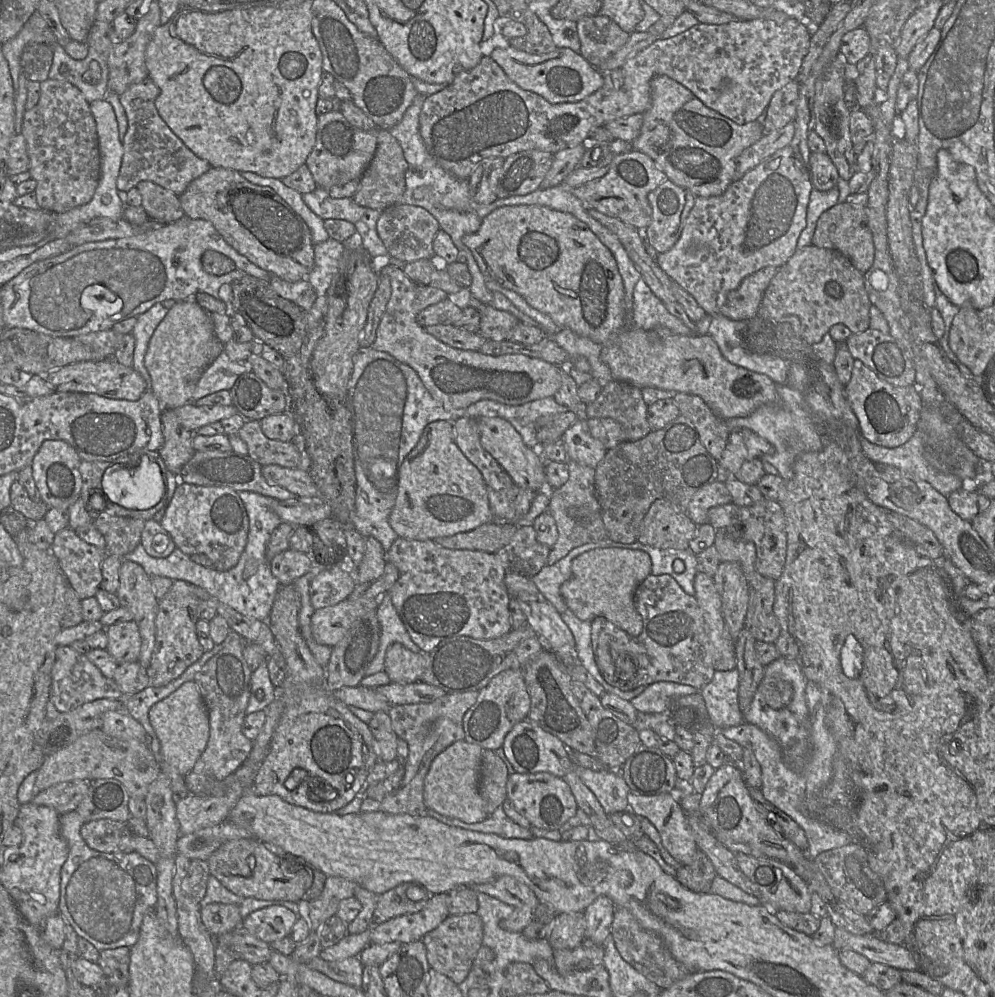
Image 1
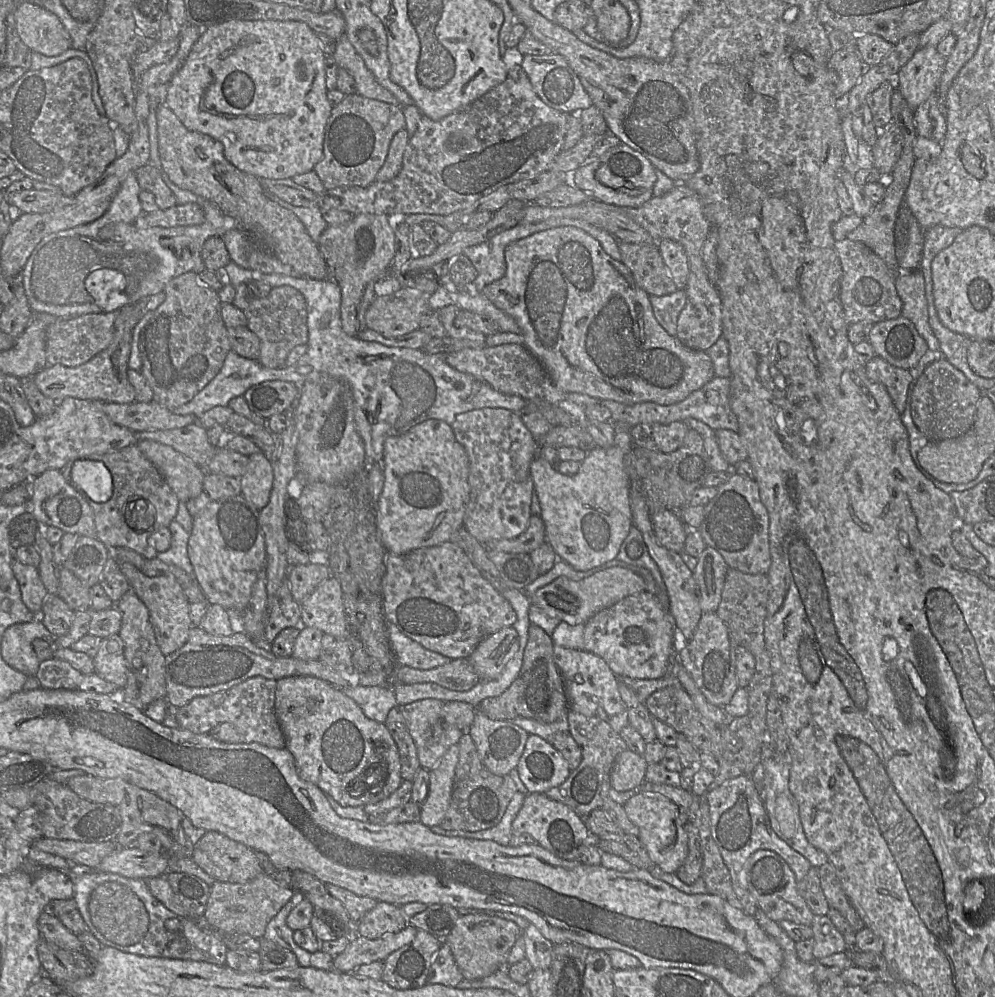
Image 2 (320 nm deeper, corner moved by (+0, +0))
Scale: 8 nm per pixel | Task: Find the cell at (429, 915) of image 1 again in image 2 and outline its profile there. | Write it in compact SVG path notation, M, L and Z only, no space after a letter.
M408 924L398 933L384 934L377 939L353 935L347 948L333 957L333 968L350 973L363 964L384 961L392 952L410 944L416 938L417 931L416 927Z

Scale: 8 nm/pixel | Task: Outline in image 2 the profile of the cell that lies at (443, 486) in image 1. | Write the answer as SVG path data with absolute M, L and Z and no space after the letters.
M438 419L425 420L384 442L384 485L375 504L376 525L389 553L438 546L451 540L461 527L470 495L469 459L456 440L452 426Z

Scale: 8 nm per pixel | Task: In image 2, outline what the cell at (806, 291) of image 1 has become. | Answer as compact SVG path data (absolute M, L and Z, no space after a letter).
M837 240L834 248L842 266L840 301L847 323L878 323L901 316L902 301L895 288L896 271L889 269L879 256L859 241Z

